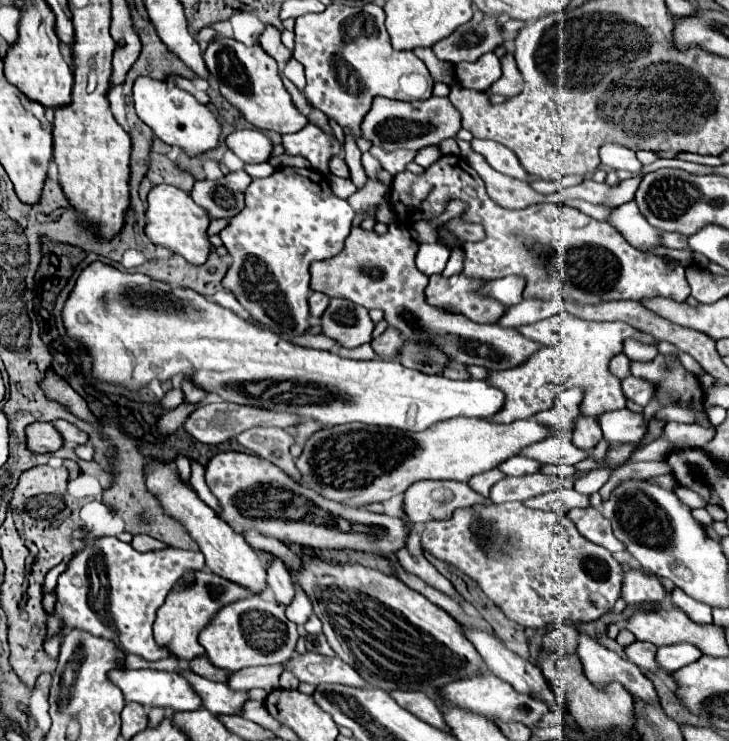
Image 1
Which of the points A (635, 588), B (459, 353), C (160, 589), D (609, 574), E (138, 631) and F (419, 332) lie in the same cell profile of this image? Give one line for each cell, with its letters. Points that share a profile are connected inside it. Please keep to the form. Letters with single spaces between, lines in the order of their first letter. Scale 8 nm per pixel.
A
B F
C E
D

